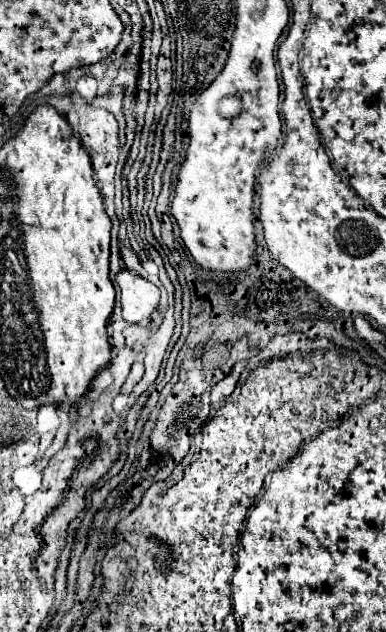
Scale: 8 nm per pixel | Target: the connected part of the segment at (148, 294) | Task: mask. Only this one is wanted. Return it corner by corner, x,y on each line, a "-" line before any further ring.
121,270
115,282
121,290
119,302
123,308
123,318
129,324
139,324
147,320
159,304
159,288
129,270

